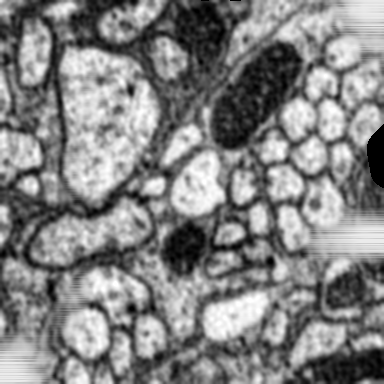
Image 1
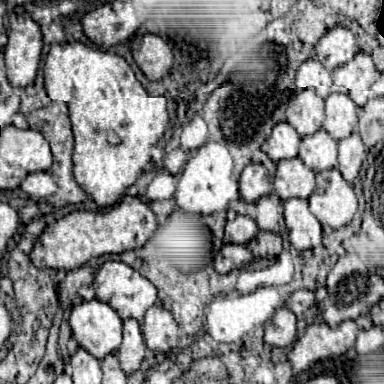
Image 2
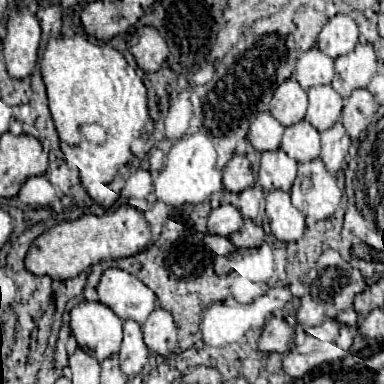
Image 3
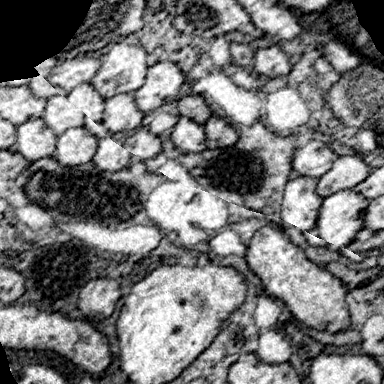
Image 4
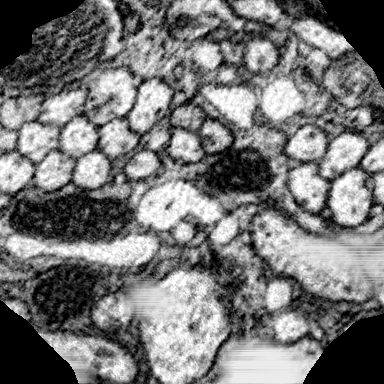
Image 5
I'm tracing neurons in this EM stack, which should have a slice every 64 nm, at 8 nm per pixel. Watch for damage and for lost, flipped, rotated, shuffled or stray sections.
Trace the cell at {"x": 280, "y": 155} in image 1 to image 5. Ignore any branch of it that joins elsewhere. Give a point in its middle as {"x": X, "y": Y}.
{"x": 93, "y": 170}

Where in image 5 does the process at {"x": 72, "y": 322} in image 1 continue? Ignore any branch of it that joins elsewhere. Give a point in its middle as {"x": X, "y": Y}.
{"x": 349, "y": 200}

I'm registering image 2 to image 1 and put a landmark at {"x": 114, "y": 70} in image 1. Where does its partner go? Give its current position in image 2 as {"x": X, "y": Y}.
{"x": 105, "y": 71}

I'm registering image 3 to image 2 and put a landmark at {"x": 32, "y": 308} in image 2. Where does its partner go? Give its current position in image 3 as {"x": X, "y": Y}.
{"x": 31, "y": 315}

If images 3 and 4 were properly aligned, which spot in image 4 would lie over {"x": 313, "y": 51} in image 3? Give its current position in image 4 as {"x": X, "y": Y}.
{"x": 23, "y": 147}

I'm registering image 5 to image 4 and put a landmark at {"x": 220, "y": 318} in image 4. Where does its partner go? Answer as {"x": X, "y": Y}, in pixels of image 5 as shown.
{"x": 231, "y": 306}

